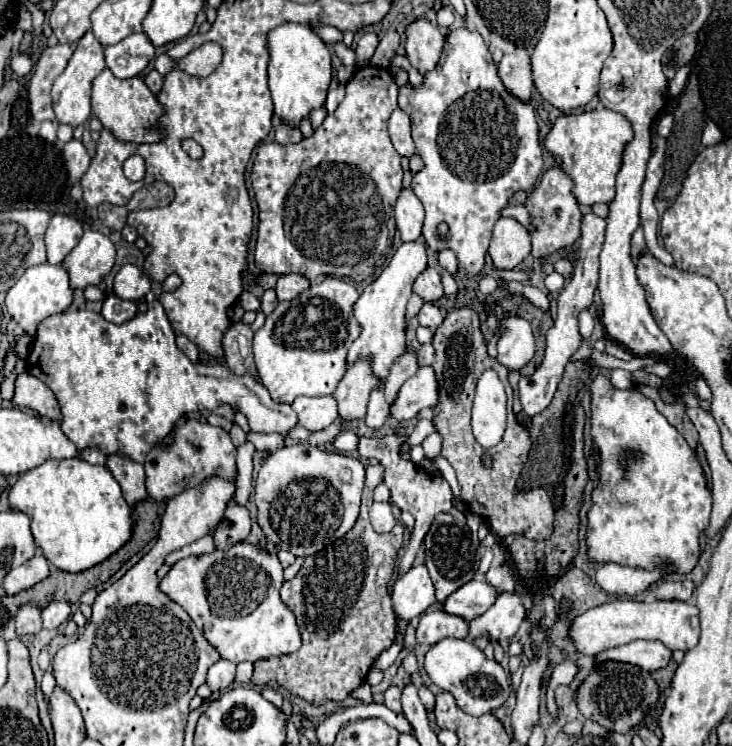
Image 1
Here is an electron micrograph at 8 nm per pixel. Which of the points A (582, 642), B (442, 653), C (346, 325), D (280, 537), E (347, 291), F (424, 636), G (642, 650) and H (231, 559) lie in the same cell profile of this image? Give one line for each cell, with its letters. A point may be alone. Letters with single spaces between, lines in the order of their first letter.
A
B
C E
D
F
G
H

